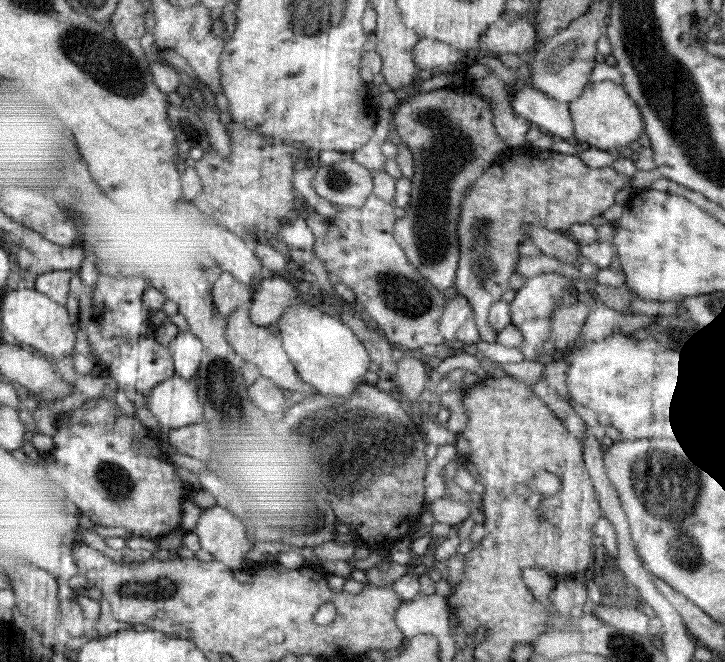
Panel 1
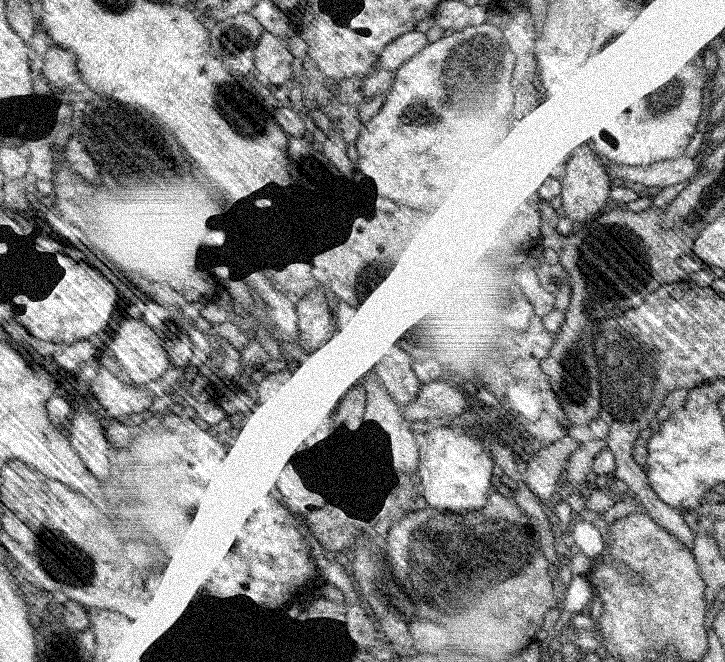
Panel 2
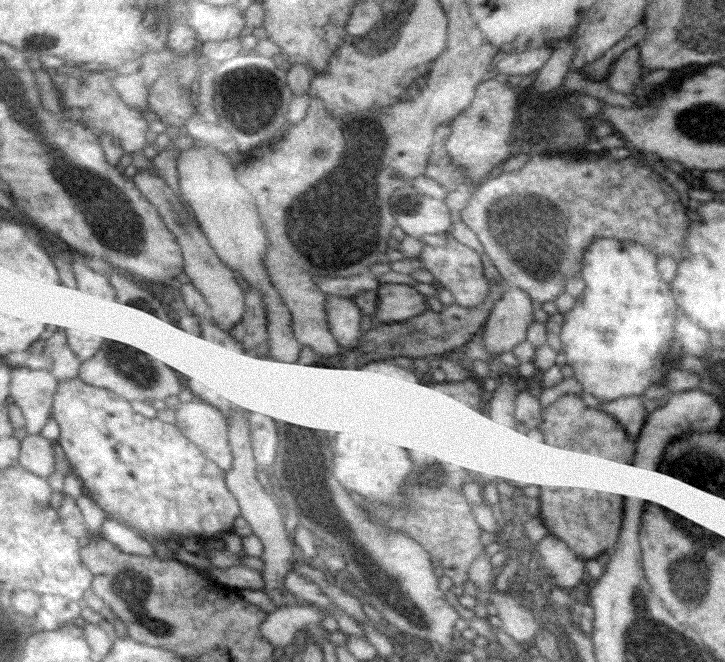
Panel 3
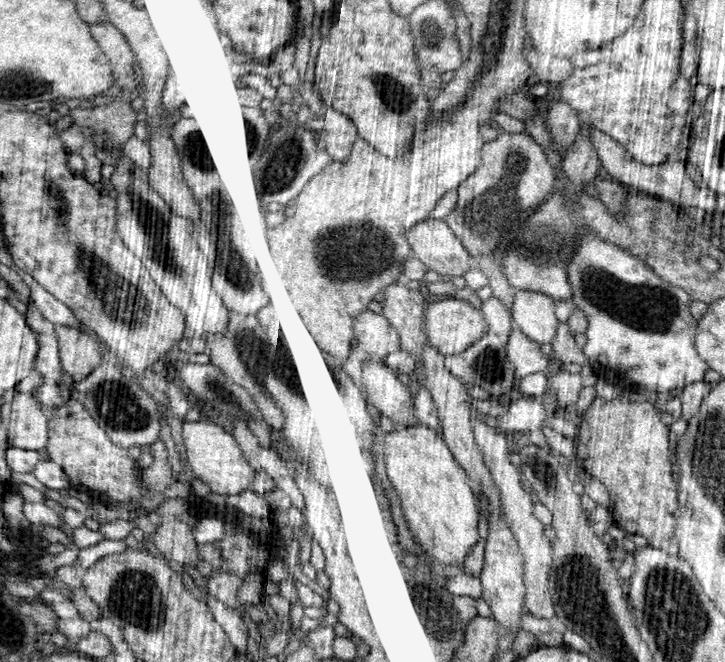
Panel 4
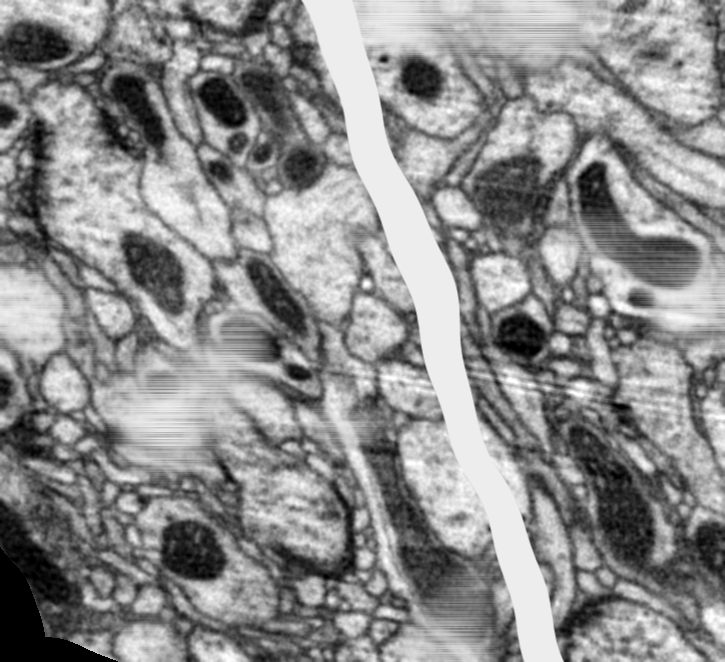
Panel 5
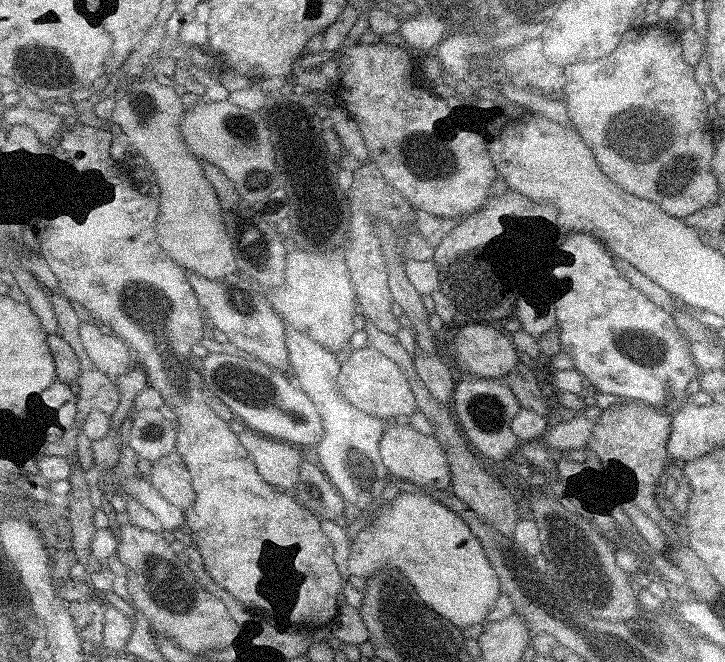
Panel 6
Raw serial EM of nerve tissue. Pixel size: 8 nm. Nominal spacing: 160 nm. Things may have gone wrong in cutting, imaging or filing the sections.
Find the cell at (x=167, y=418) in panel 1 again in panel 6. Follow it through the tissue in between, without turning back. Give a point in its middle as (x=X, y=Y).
(x=281, y=466)

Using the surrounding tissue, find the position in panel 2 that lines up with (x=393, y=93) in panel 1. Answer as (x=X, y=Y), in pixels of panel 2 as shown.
(x=567, y=215)

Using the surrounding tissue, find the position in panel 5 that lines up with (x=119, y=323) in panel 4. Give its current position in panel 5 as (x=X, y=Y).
(x=155, y=280)

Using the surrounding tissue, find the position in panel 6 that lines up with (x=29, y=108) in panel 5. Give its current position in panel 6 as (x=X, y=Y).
(x=36, y=137)

